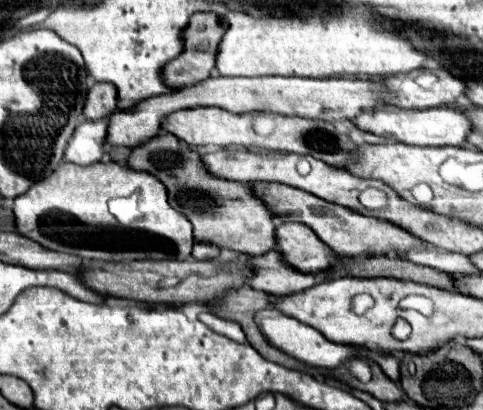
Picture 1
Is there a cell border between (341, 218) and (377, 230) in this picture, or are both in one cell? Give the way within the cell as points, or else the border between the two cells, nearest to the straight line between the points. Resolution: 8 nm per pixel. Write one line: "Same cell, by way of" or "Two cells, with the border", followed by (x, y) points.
Same cell, by way of (359, 223)

